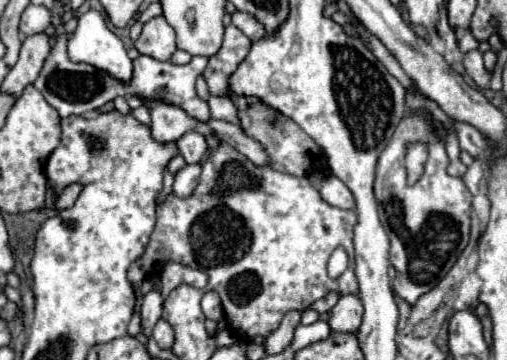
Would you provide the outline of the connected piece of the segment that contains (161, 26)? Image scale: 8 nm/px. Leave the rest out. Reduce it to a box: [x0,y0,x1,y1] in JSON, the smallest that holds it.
[135,16,177,62]

